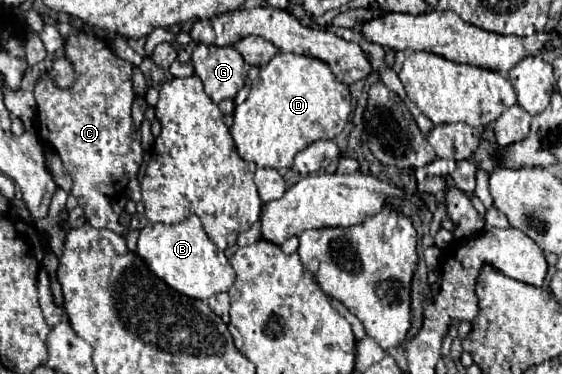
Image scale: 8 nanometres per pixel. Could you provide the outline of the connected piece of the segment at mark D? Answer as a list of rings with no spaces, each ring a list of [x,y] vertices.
[[[278,53],[268,65],[258,69],[246,101],[234,111],[230,133],[236,151],[246,161],[254,161],[258,167],[290,169],[298,151],[314,141],[338,137],[350,113],[350,89],[332,75],[324,61],[296,53]]]

